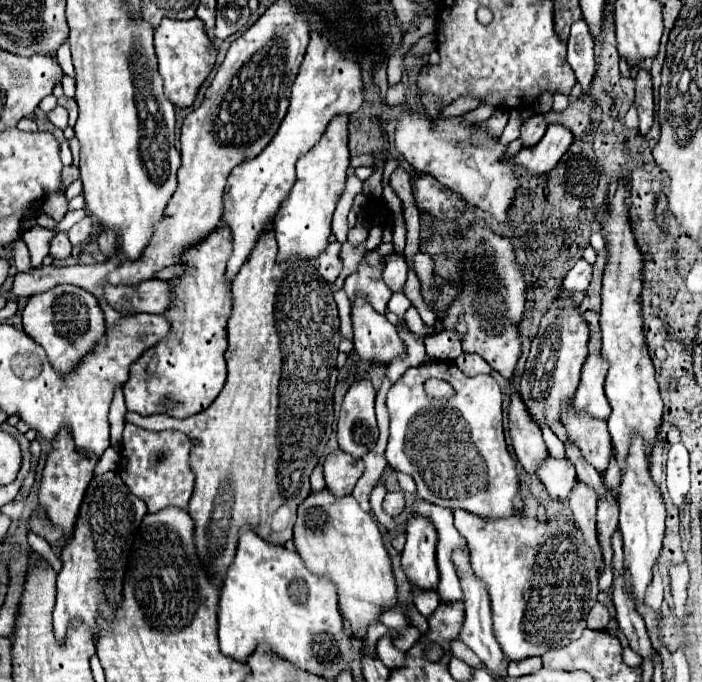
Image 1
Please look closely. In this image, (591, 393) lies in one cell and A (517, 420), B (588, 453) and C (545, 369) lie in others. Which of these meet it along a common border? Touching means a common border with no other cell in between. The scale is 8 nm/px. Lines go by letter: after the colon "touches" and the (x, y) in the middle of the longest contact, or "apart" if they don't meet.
A: apart
B: touches (587, 414)
C: touches (580, 378)

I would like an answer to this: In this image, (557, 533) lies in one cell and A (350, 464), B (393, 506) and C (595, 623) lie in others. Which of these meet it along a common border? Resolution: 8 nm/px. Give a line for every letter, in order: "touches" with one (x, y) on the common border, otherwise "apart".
A: apart
B: apart
C: touches (587, 613)

